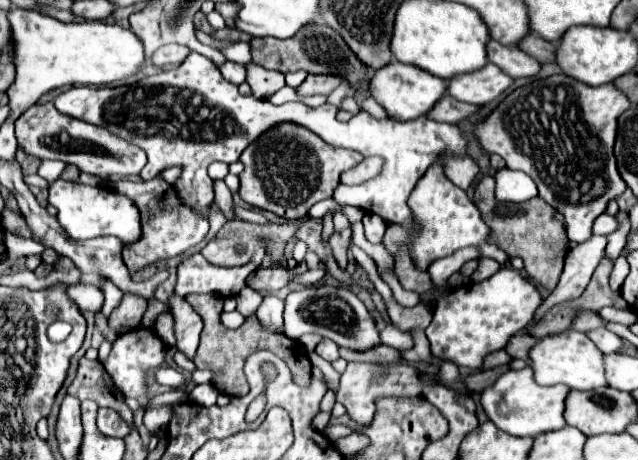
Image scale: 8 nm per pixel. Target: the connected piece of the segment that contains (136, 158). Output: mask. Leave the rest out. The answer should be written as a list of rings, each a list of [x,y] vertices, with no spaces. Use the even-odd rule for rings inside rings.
[[[52,103],[32,105],[24,115],[20,115],[16,121],[16,137],[18,145],[30,155],[36,155],[40,159],[60,159],[68,165],[76,165],[84,173],[102,179],[108,179],[110,175],[138,175],[146,165],[146,155],[140,147],[126,143],[126,139],[112,135],[104,127],[62,115]]]

